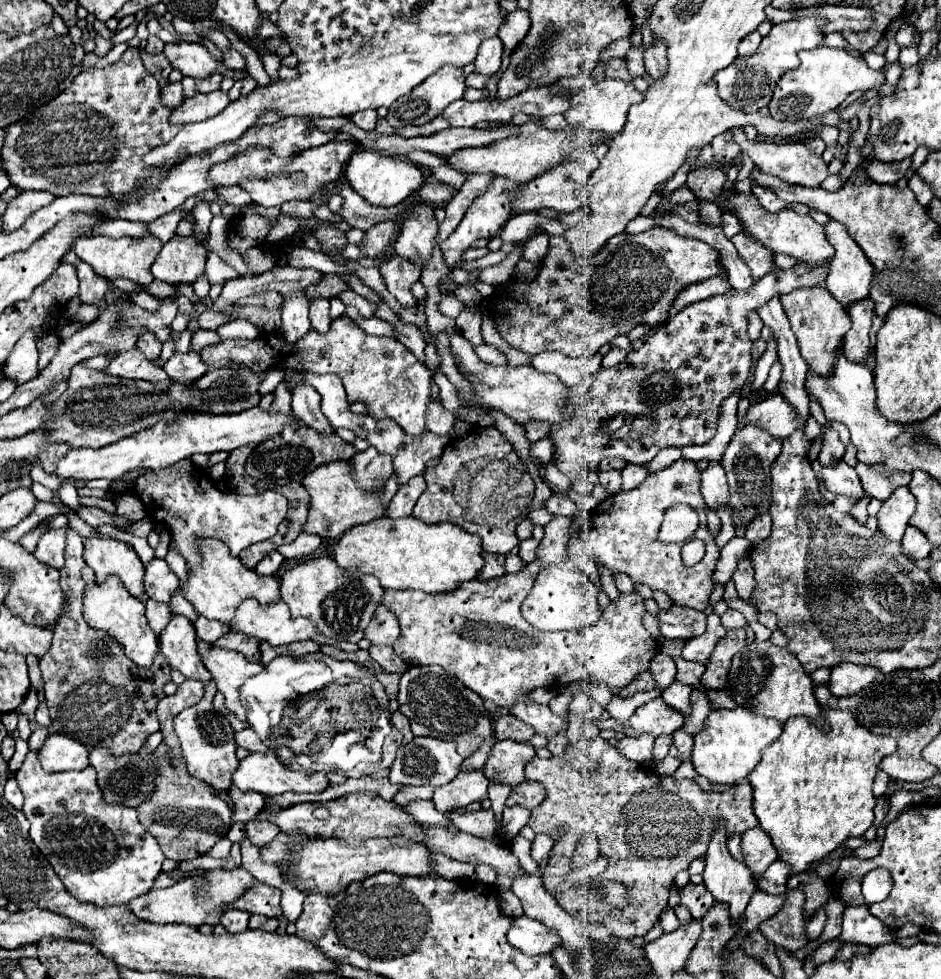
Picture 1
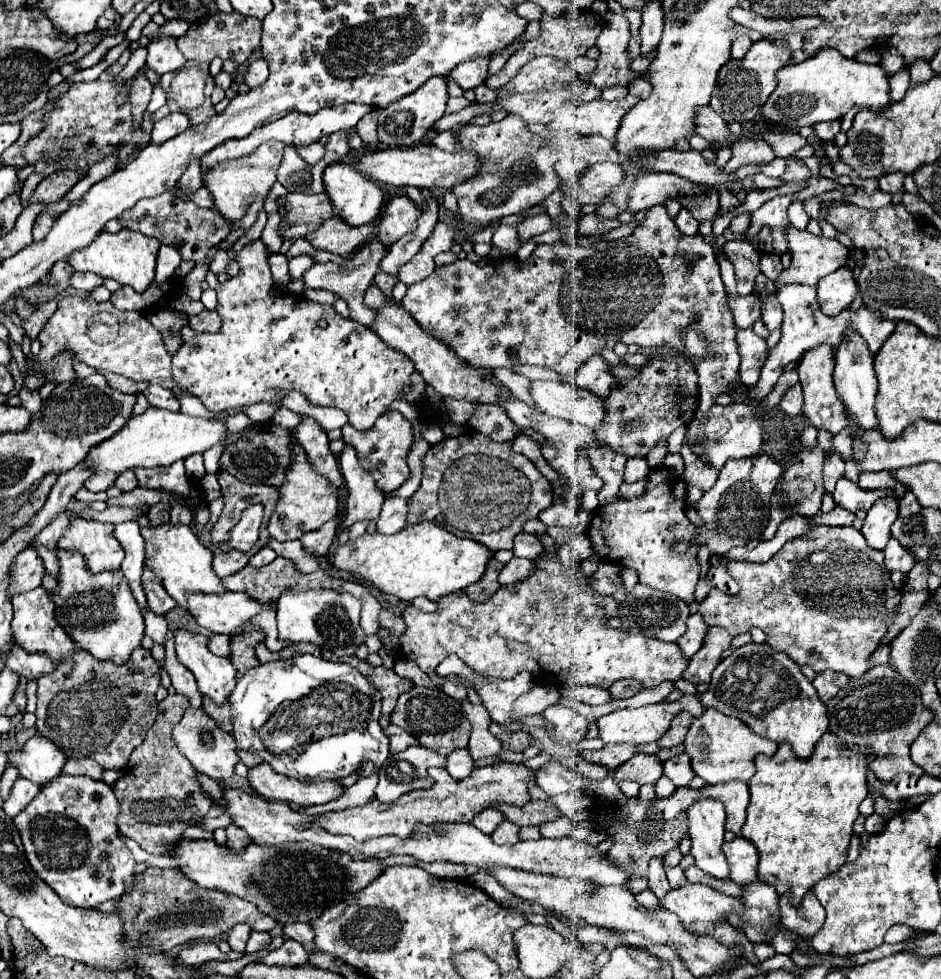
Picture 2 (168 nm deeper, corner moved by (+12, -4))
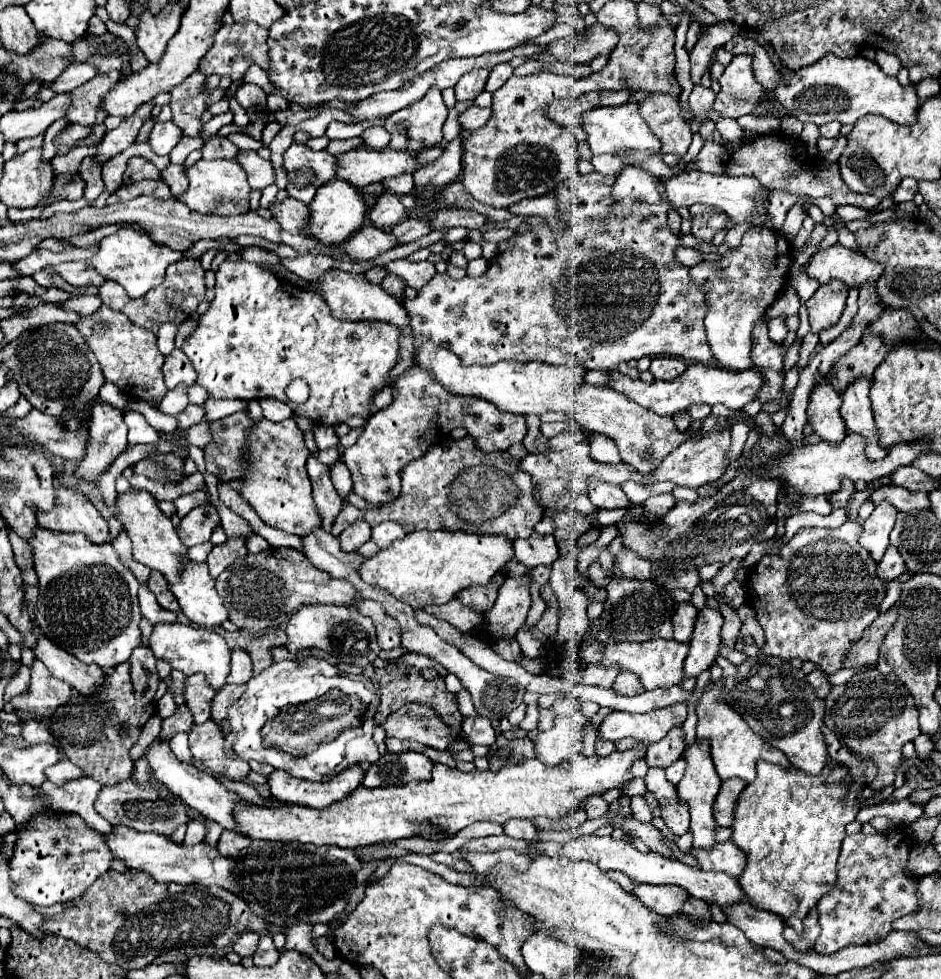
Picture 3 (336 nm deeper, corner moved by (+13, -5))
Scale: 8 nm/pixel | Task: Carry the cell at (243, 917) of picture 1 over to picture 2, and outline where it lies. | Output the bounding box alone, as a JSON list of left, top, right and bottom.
[227,924,251,954]

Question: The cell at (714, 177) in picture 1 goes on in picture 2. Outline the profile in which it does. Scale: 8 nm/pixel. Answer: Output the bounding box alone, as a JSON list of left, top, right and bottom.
[679,188,719,222]

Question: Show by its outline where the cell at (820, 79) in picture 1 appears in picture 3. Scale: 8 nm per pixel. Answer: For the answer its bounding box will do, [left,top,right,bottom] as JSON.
[774,55,920,125]

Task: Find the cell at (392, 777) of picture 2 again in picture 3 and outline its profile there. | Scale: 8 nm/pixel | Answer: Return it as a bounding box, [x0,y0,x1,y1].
[362,753,432,787]

